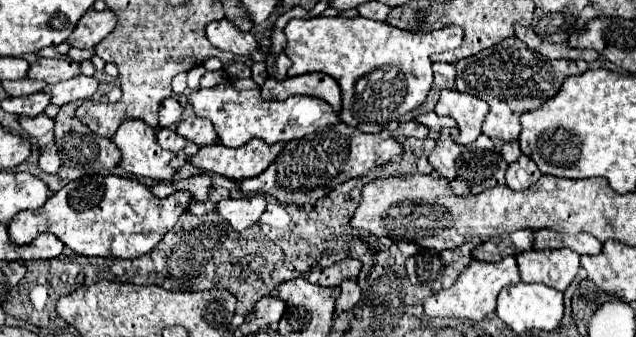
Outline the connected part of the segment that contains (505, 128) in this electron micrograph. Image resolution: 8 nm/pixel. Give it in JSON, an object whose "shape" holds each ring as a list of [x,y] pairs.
{"shape":[[[515,36],[505,38],[497,46],[485,48],[475,56],[459,60],[455,64],[455,70],[455,88],[459,92],[473,94],[489,104],[489,112],[483,120],[483,134],[489,138],[499,138],[503,142],[519,138],[519,116],[523,112],[545,104],[559,92],[567,76],[579,74],[579,68],[573,60],[549,60]]]}

